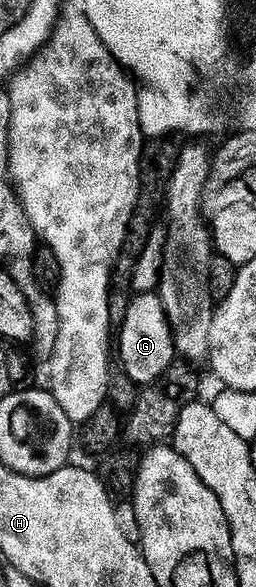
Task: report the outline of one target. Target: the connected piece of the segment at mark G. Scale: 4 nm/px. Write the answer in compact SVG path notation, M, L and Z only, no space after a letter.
M135 292L128 303L124 321L116 329L116 361L126 372L125 380L135 381L136 386L143 387L163 376L171 368L170 360L175 357L174 335L157 292Z

